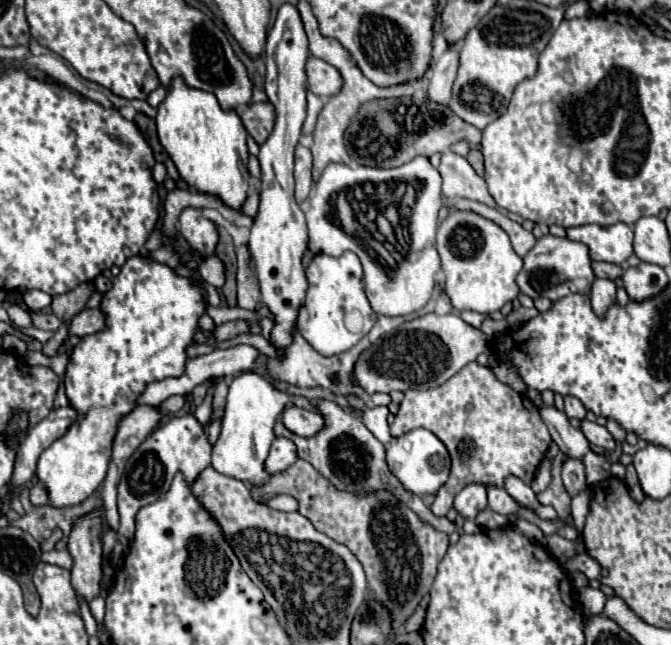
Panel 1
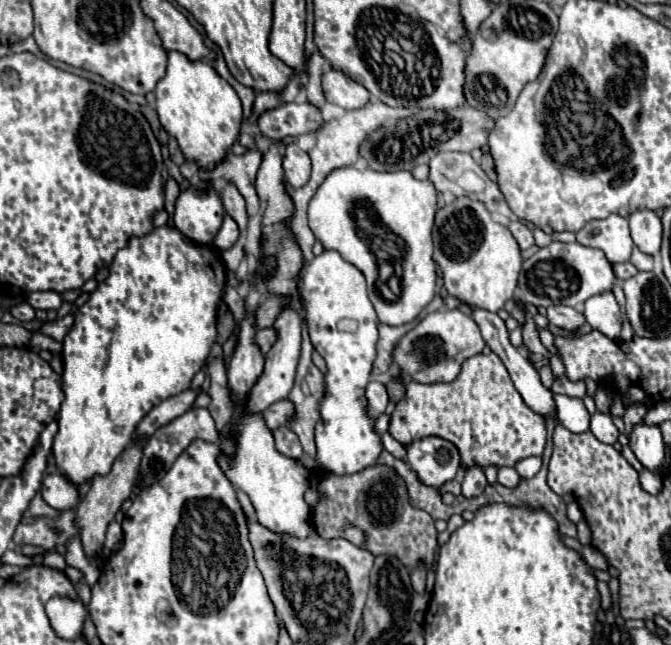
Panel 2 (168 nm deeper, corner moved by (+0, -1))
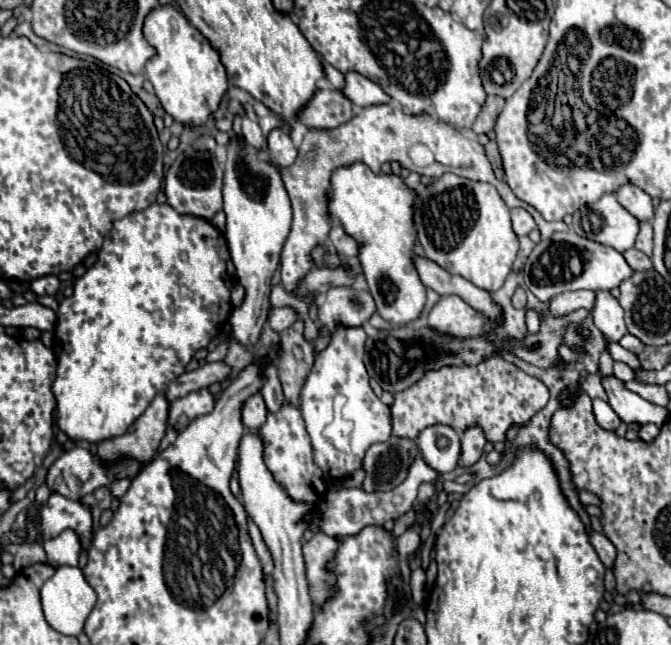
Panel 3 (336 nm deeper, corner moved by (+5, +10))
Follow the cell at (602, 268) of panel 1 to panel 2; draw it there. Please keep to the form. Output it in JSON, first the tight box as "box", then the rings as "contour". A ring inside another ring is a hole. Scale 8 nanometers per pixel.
{"box":[612,262,638,280],"contour":[[[624,262],[624,264],[612,264],[612,268],[614,268],[614,276],[616,276],[618,280],[628,280],[630,276],[634,276],[634,274],[638,272],[630,262]]]}

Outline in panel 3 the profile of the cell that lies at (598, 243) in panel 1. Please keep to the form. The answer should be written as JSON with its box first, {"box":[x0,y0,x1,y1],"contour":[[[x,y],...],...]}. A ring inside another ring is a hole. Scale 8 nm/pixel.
{"box":[573,193,639,253],"contour":[[[605,193],[597,203],[573,213],[573,229],[585,239],[623,253],[635,245],[639,221],[619,205],[613,193]]]}

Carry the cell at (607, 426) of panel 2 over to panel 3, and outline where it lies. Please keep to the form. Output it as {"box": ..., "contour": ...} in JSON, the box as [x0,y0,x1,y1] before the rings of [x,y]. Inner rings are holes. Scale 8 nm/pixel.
{"box":[593,399,621,431],"contour":[[[593,399],[593,413],[595,413],[595,419],[597,423],[603,427],[603,429],[609,429],[609,431],[615,431],[619,425],[621,425],[621,419],[617,417],[617,413],[613,413],[611,405],[603,399]]]}

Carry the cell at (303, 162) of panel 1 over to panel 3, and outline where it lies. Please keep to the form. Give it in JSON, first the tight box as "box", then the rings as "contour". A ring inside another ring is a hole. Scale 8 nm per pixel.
{"box":[267,127,297,167],"contour":[[[283,127],[273,129],[267,135],[267,145],[269,145],[269,153],[271,153],[271,161],[277,167],[289,167],[295,163],[297,159],[297,149],[289,137],[289,133]]]}

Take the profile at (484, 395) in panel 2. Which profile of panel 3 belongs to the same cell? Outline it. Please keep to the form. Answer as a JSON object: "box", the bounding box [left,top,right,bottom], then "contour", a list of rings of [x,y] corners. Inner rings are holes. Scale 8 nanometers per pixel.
{"box":[391,357,549,443],"contour":[[[489,357],[483,363],[473,367],[443,367],[439,371],[425,373],[425,377],[419,383],[395,395],[395,403],[391,405],[393,435],[415,439],[425,427],[437,423],[451,425],[457,431],[463,431],[471,425],[481,425],[487,441],[497,443],[497,441],[505,441],[505,433],[513,423],[525,425],[539,409],[545,407],[547,401],[549,401],[549,389],[539,379],[523,373],[513,363],[507,363],[503,357]]]}

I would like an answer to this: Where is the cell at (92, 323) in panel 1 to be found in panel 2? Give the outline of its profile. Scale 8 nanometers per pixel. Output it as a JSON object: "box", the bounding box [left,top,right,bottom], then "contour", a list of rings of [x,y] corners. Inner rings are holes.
{"box":[40,314,74,342],"contour":[[[72,314],[64,316],[62,320],[56,320],[56,322],[46,322],[40,332],[42,332],[42,334],[48,334],[48,336],[52,336],[54,340],[60,342],[60,340],[66,336],[66,332],[70,332],[70,324],[74,324],[74,316],[72,316]]]}

